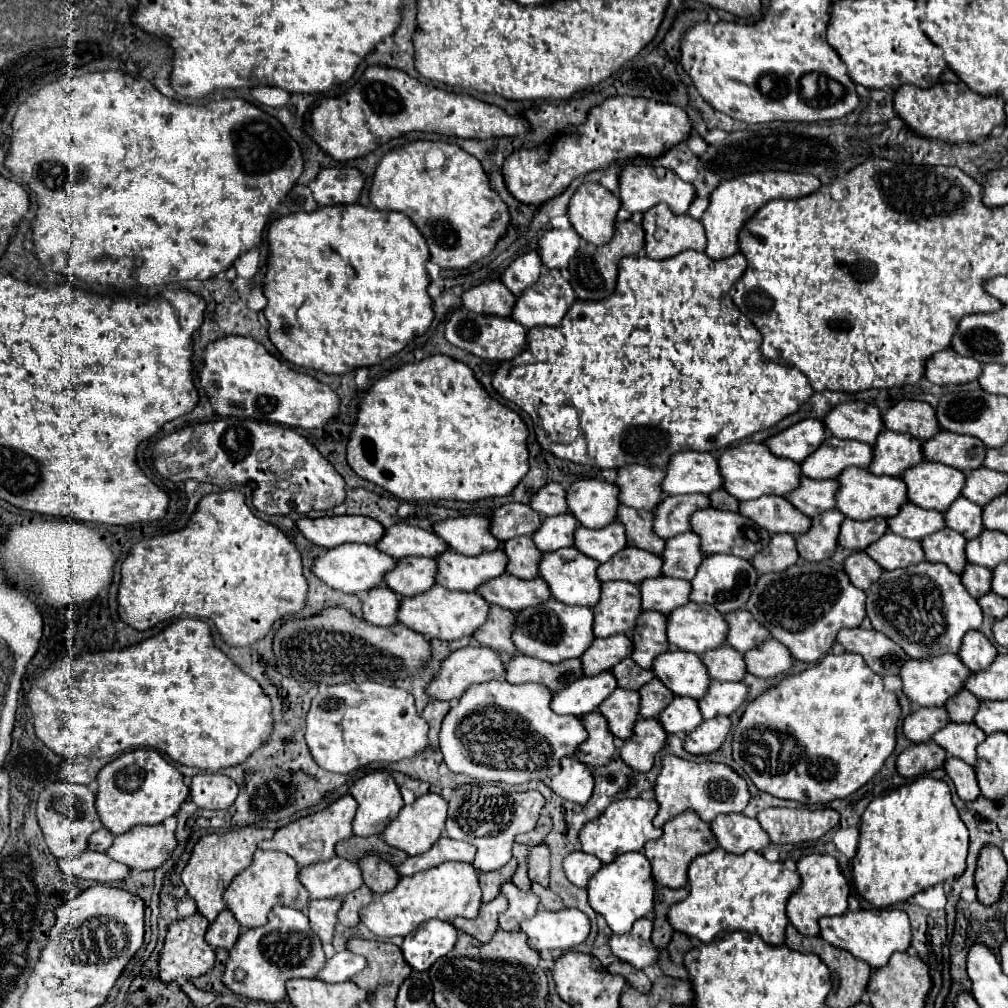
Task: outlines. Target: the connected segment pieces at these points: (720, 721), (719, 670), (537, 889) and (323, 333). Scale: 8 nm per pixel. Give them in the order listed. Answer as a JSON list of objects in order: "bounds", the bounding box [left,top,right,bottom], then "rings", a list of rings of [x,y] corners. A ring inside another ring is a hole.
[{"bounds":[685,716,731,754],"rings":[[[717,716],[713,720],[705,720],[697,730],[687,734],[685,750],[691,754],[711,754],[721,748],[725,738],[731,732],[731,718]]]},{"bounds":[703,644,747,682],"rings":[[[729,644],[719,646],[717,650],[705,652],[703,662],[709,670],[709,676],[713,680],[729,680],[729,682],[743,682],[747,676],[745,658],[735,648],[729,648]]]},{"bounds":[531,884,565,910],"rings":[[[533,884],[531,892],[535,892],[535,894],[539,896],[539,900],[541,900],[539,904],[541,904],[541,908],[545,908],[545,910],[561,910],[561,908],[565,908],[565,906],[563,906],[563,900],[561,900],[553,890],[543,888],[541,884]]]},{"bounds":[263,204,435,374],"rings":[[[361,204],[325,206],[325,208],[319,208],[309,214],[297,212],[297,214],[289,214],[289,216],[273,220],[269,226],[267,240],[269,240],[269,264],[267,264],[263,294],[267,296],[269,302],[263,310],[263,314],[269,322],[269,338],[287,362],[291,362],[295,366],[303,366],[303,368],[313,368],[313,370],[319,370],[325,374],[347,374],[347,372],[355,372],[357,368],[363,368],[363,366],[381,364],[383,360],[399,354],[405,346],[413,344],[413,340],[417,336],[423,336],[429,330],[429,326],[435,318],[433,300],[427,292],[429,282],[431,282],[427,266],[425,266],[429,262],[429,246],[425,244],[425,238],[421,236],[421,232],[417,232],[417,226],[413,224],[413,220],[409,220],[409,216],[405,216],[401,212],[369,210]]]}]

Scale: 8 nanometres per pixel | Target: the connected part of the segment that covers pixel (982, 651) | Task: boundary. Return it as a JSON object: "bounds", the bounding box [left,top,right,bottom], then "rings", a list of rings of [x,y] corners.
{"bounds":[959,630,997,672],"rings":[[[969,630],[963,638],[959,658],[963,660],[963,664],[969,670],[981,672],[981,670],[989,668],[989,664],[993,664],[993,660],[997,658],[997,648],[983,632]]]}

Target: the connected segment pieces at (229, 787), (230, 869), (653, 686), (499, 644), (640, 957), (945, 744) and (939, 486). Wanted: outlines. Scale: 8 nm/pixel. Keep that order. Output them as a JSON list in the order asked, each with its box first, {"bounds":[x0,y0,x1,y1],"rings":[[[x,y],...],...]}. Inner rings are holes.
[{"bounds":[191,774,239,810],"rings":[[[197,774],[191,782],[191,800],[205,810],[223,810],[239,796],[239,786],[223,774]]]},{"bounds":[181,826,273,922],"rings":[[[247,826],[247,828],[231,830],[225,834],[207,834],[195,844],[191,860],[181,872],[181,880],[187,888],[187,894],[197,902],[199,914],[203,914],[209,922],[213,922],[217,914],[225,910],[225,900],[223,900],[225,888],[231,884],[237,872],[243,872],[251,864],[257,844],[271,836],[273,836],[273,830],[261,830],[261,828]]]},{"bounds":[641,680,675,718],"rings":[[[659,680],[645,684],[641,692],[641,718],[657,718],[675,698],[675,694],[671,694],[669,688],[665,688],[665,684],[661,684]]]},{"bounds":[475,606,519,658],"rings":[[[493,606],[489,612],[487,624],[483,624],[475,632],[475,640],[479,640],[481,646],[489,646],[489,648],[493,648],[497,652],[505,652],[505,654],[509,654],[509,658],[513,658],[519,654],[513,644],[513,638],[511,638],[515,622],[517,622],[517,618],[513,612]]]},{"bounds":[609,918,659,970],"rings":[[[641,918],[633,926],[629,934],[613,934],[609,940],[611,952],[623,960],[629,962],[631,966],[643,970],[645,966],[651,966],[659,960],[659,948],[651,940],[653,934],[653,920],[651,918]]]},{"bounds":[933,724,985,766],"rings":[[[947,724],[941,732],[933,736],[933,740],[947,750],[949,756],[961,758],[967,764],[975,766],[977,764],[977,744],[985,740],[985,732],[977,728],[975,724]]]},{"bounds":[903,460,967,512],"rings":[[[923,460],[903,474],[909,500],[925,510],[945,512],[963,492],[967,476],[957,468]]]}]

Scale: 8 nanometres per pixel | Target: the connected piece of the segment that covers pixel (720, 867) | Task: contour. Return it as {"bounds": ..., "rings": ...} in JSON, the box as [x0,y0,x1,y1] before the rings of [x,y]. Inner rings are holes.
{"bounds":[669,848,801,946],"rings":[[[723,848],[697,856],[689,866],[691,892],[683,902],[669,908],[669,922],[675,930],[689,934],[701,942],[713,942],[721,934],[743,930],[757,934],[767,942],[781,946],[785,942],[787,898],[801,886],[801,876],[783,866],[783,862],[767,862],[763,854],[745,852],[733,856]]]}

